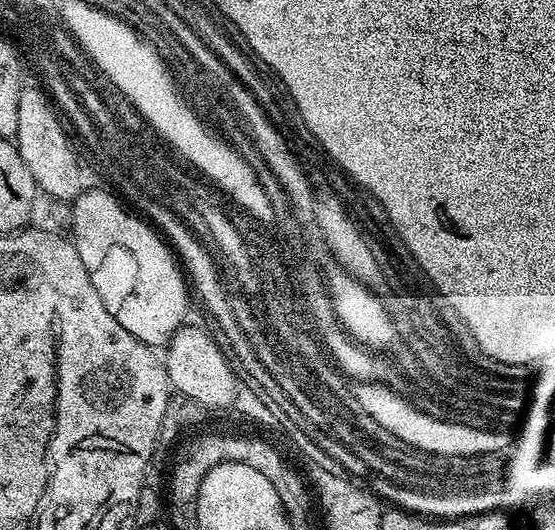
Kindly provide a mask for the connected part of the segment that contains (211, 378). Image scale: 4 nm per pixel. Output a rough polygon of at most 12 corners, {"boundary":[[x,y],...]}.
{"boundary":[[180,327],[167,382],[204,409],[230,408],[235,374],[218,342]]}

